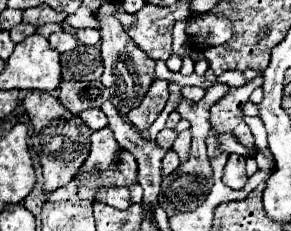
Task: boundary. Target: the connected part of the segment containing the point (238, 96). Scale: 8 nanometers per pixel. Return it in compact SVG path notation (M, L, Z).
M256 76L248 84L240 88L230 88L230 92L218 100L210 110L210 124L218 132L234 132L238 142L242 142L248 148L254 148L254 136L244 122L244 104L250 100L250 94L254 88L262 86L264 76Z

